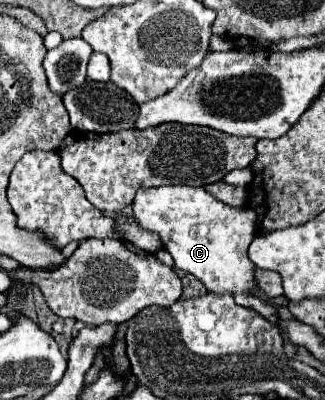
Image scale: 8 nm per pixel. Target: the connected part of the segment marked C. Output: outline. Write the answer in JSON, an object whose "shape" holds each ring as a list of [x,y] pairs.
{"shape":[[[162,186],[162,188],[142,188],[132,202],[134,218],[140,228],[156,232],[164,244],[164,250],[174,258],[174,268],[196,276],[210,294],[248,294],[256,296],[260,286],[256,282],[256,266],[248,258],[248,246],[256,236],[256,214],[250,208],[232,208],[216,198],[212,198],[204,188],[192,186]]]}

